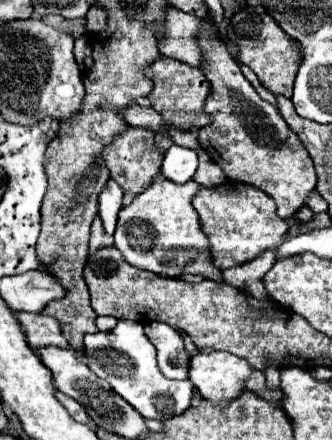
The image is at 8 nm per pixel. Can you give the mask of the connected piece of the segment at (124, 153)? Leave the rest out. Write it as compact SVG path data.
M127 126L121 134L115 136L115 140L103 150L103 158L105 158L105 166L111 172L111 178L125 190L131 194L141 194L147 186L151 186L153 178L159 174L161 170L161 162L163 162L163 152L155 150L155 132L149 128L135 128L135 126Z

